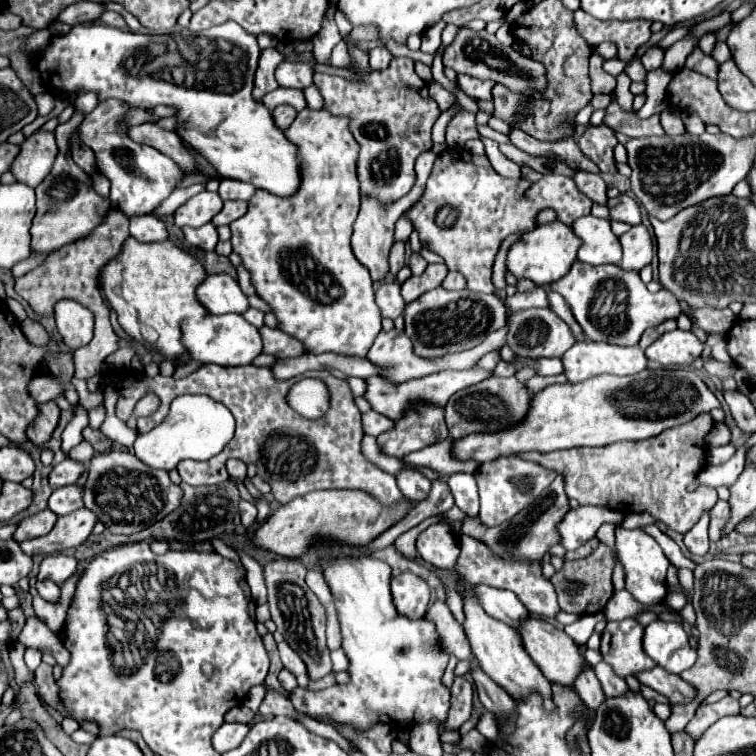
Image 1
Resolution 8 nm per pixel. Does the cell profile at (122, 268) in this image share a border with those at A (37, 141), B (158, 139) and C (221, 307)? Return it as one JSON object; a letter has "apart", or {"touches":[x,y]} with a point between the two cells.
{"A":"apart","B":"apart","C":{"touches":[196,297]}}

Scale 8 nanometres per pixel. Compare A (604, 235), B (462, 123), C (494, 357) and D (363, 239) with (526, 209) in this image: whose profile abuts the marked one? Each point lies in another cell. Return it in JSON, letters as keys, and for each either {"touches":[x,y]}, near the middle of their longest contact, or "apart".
{"A":{"touches":[580,217]},"B":{"touches":[454,147]},"C":"apart","D":{"touches":[425,186]}}

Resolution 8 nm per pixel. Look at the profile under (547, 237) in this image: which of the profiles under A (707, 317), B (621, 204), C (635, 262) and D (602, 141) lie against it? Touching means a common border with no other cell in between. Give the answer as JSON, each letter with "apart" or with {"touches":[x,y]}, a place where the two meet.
{"A":"apart","B":"apart","C":"apart","D":"apart"}

